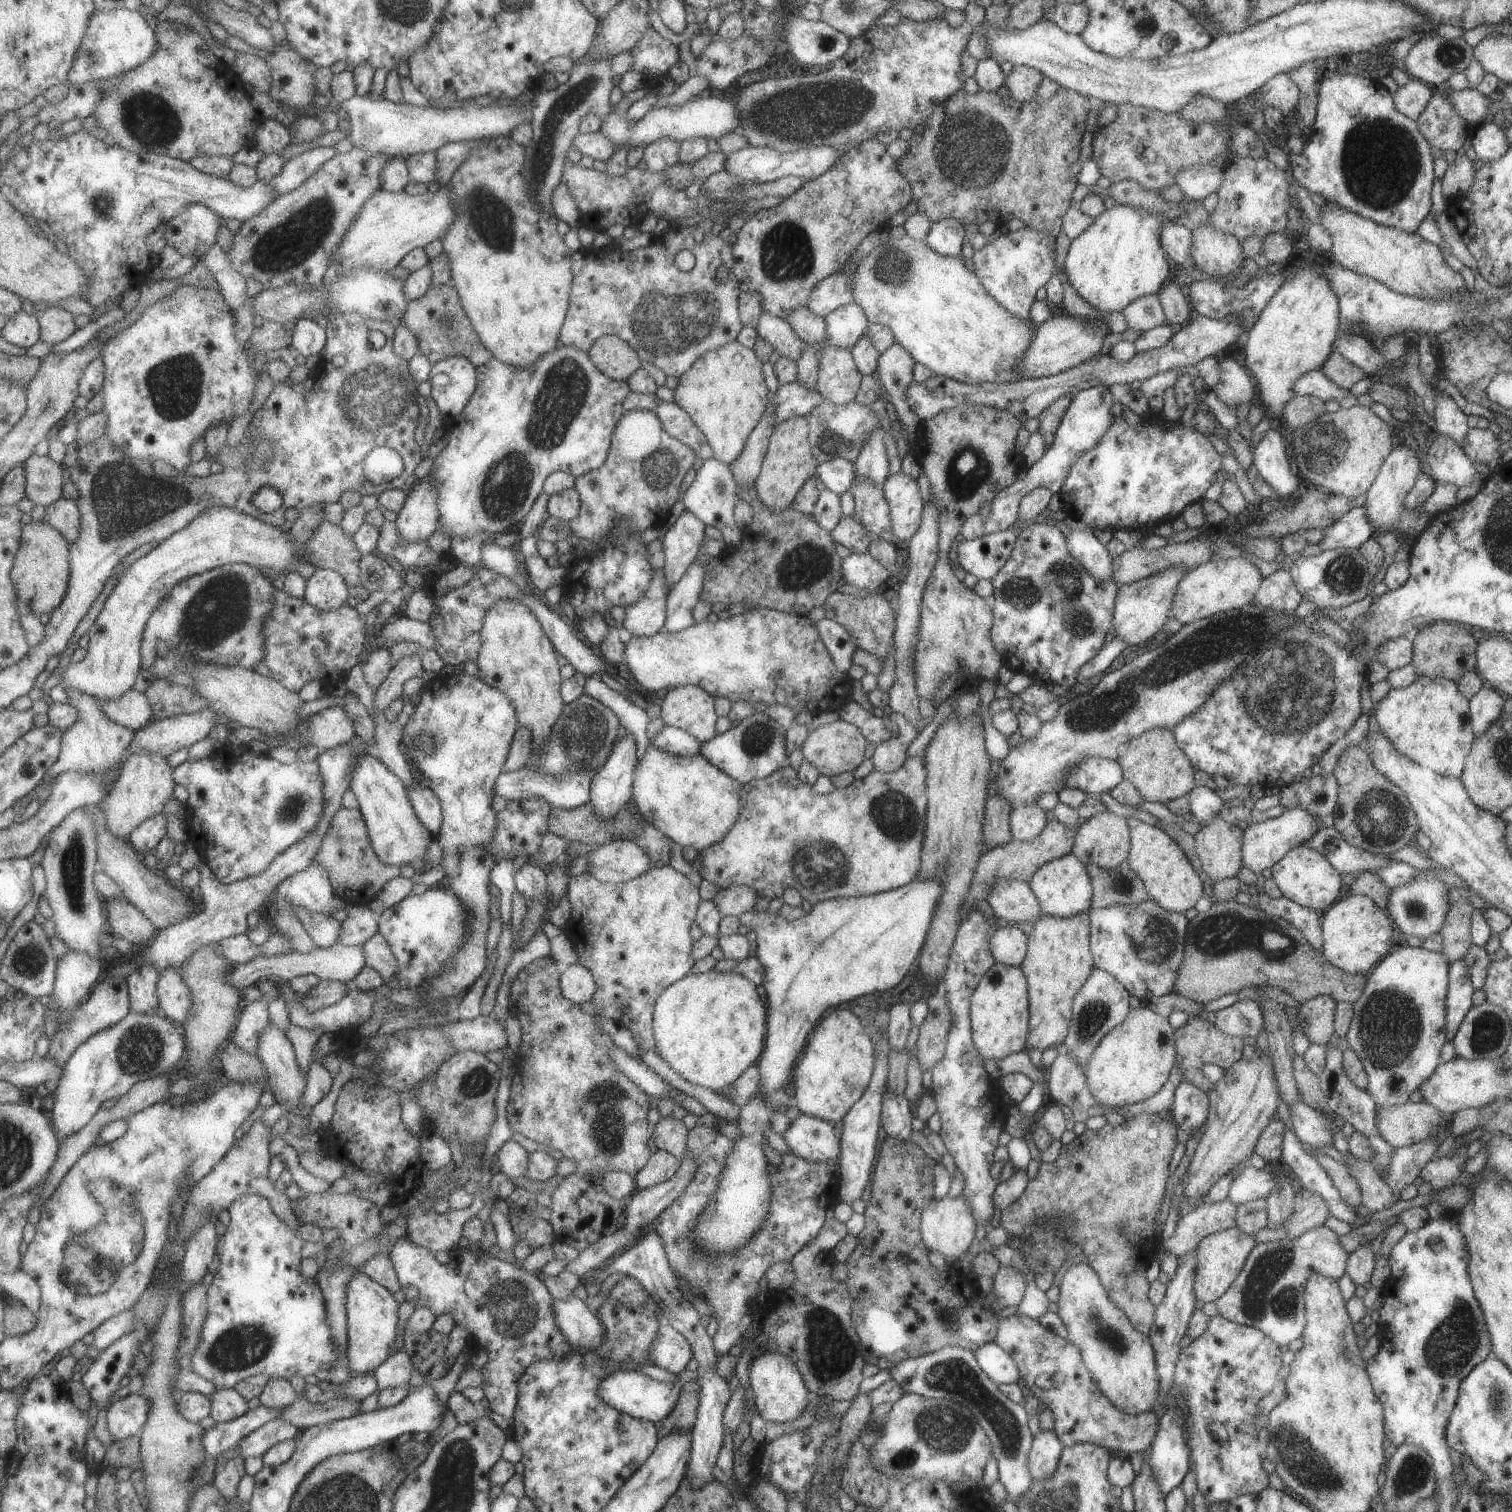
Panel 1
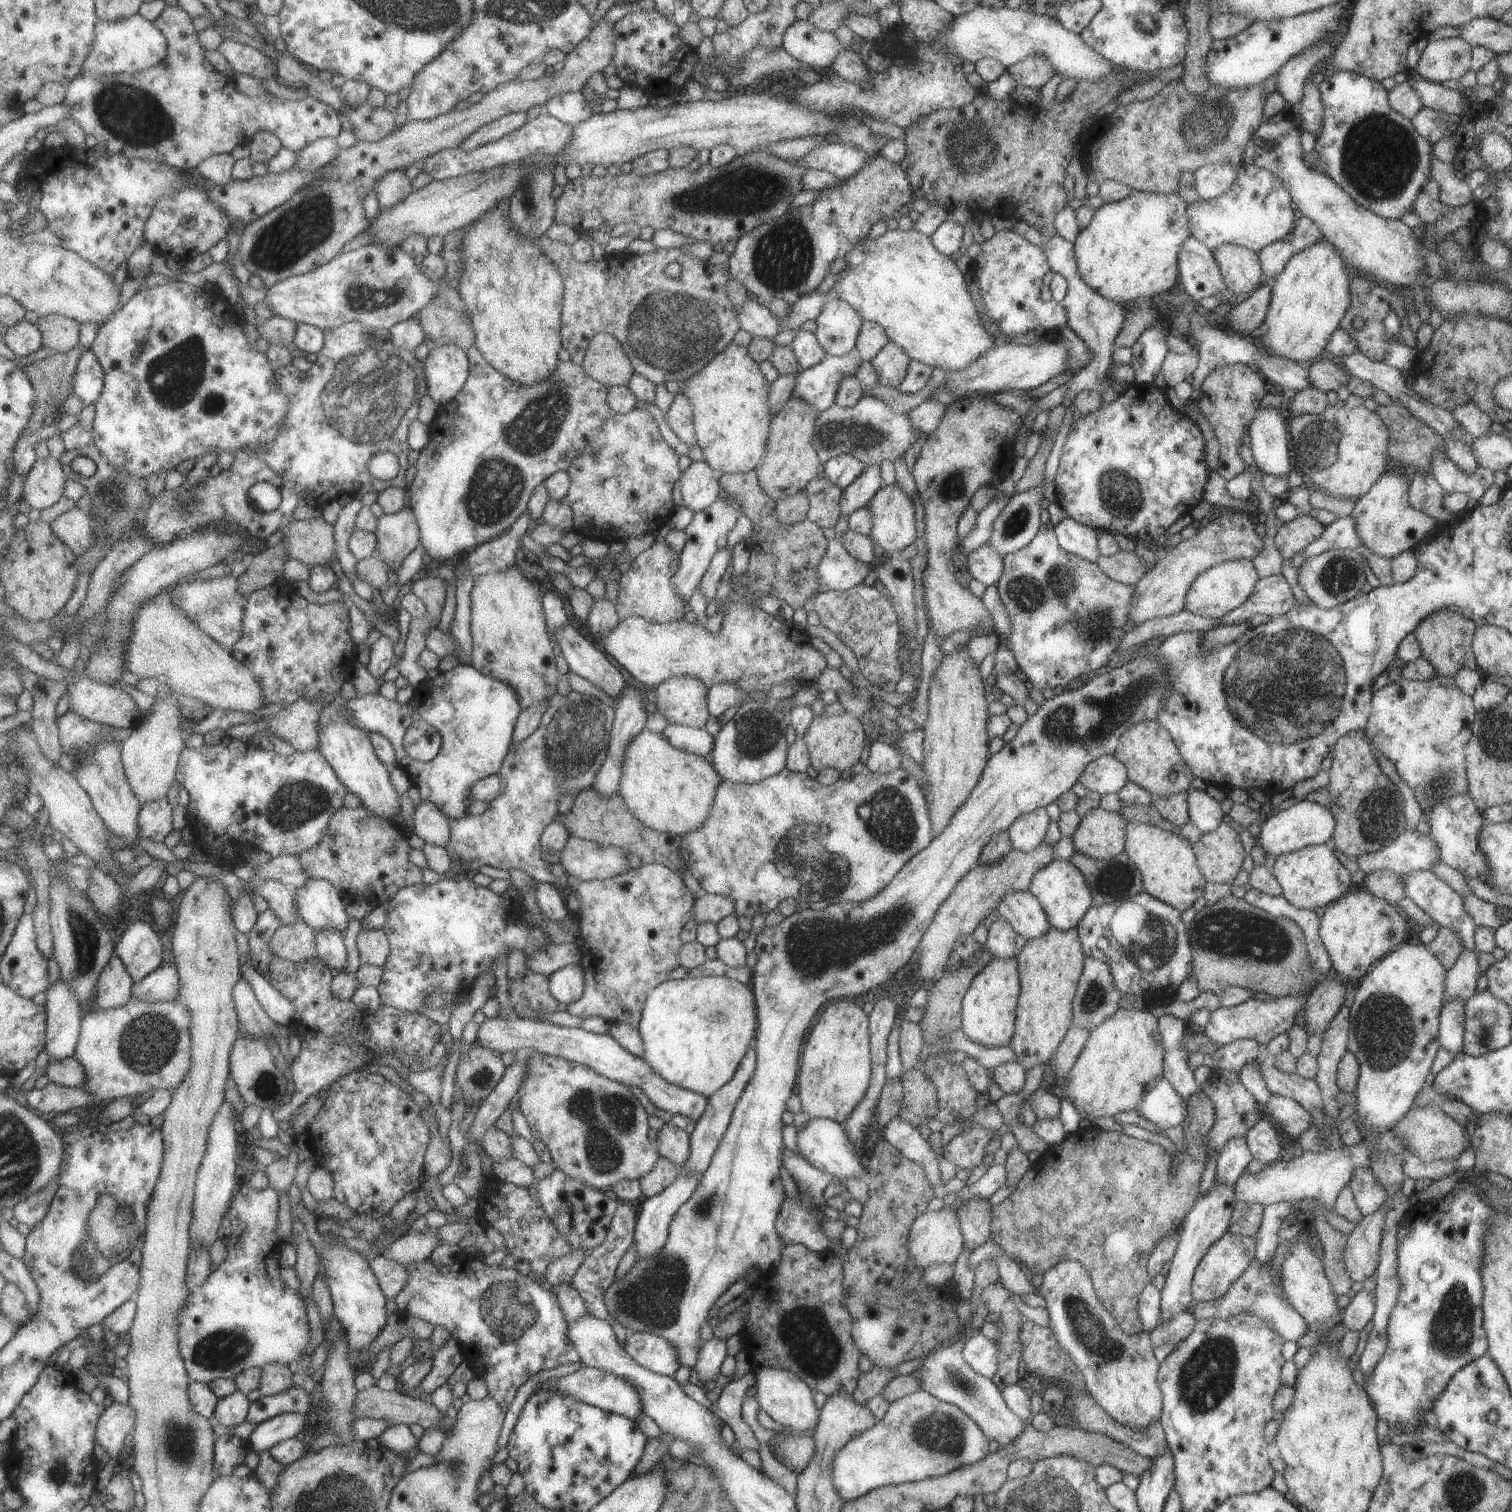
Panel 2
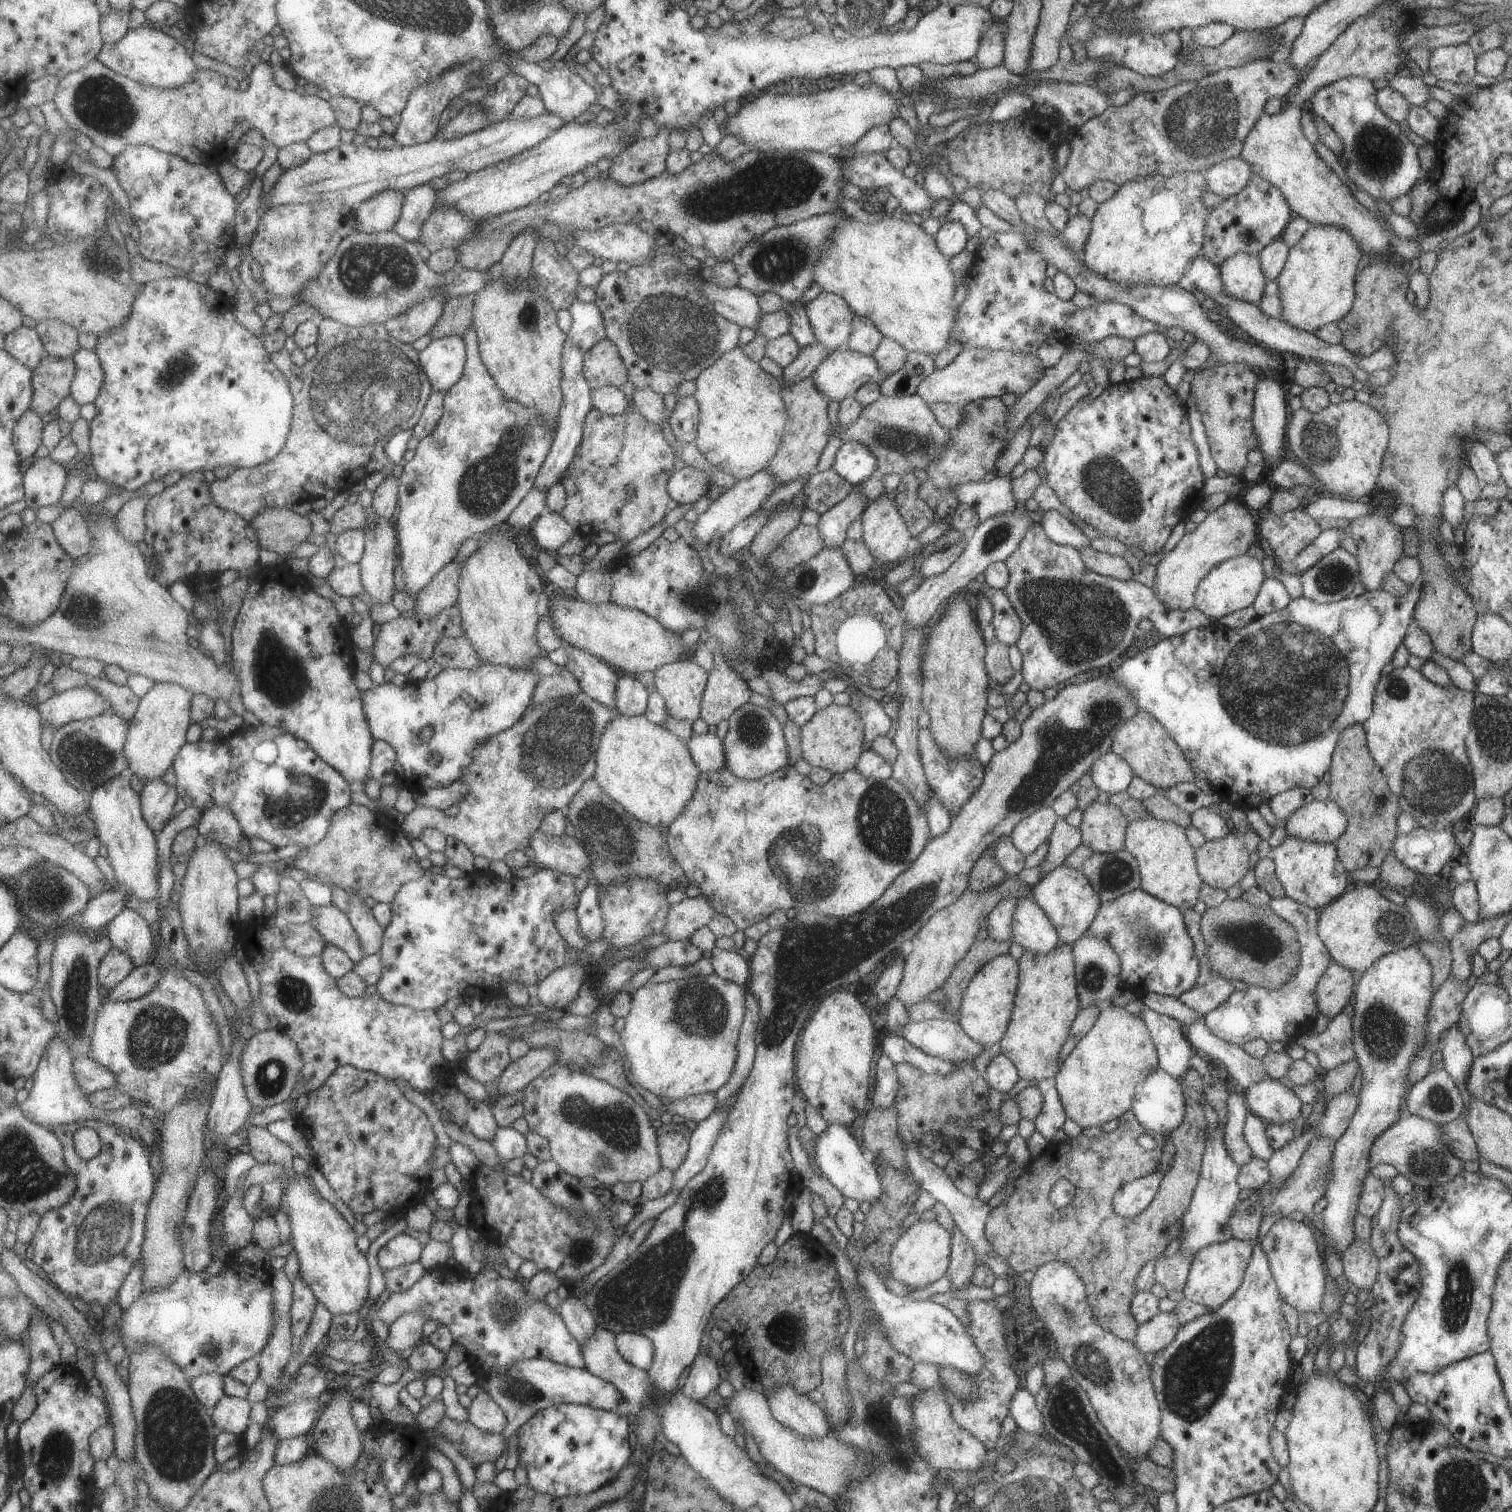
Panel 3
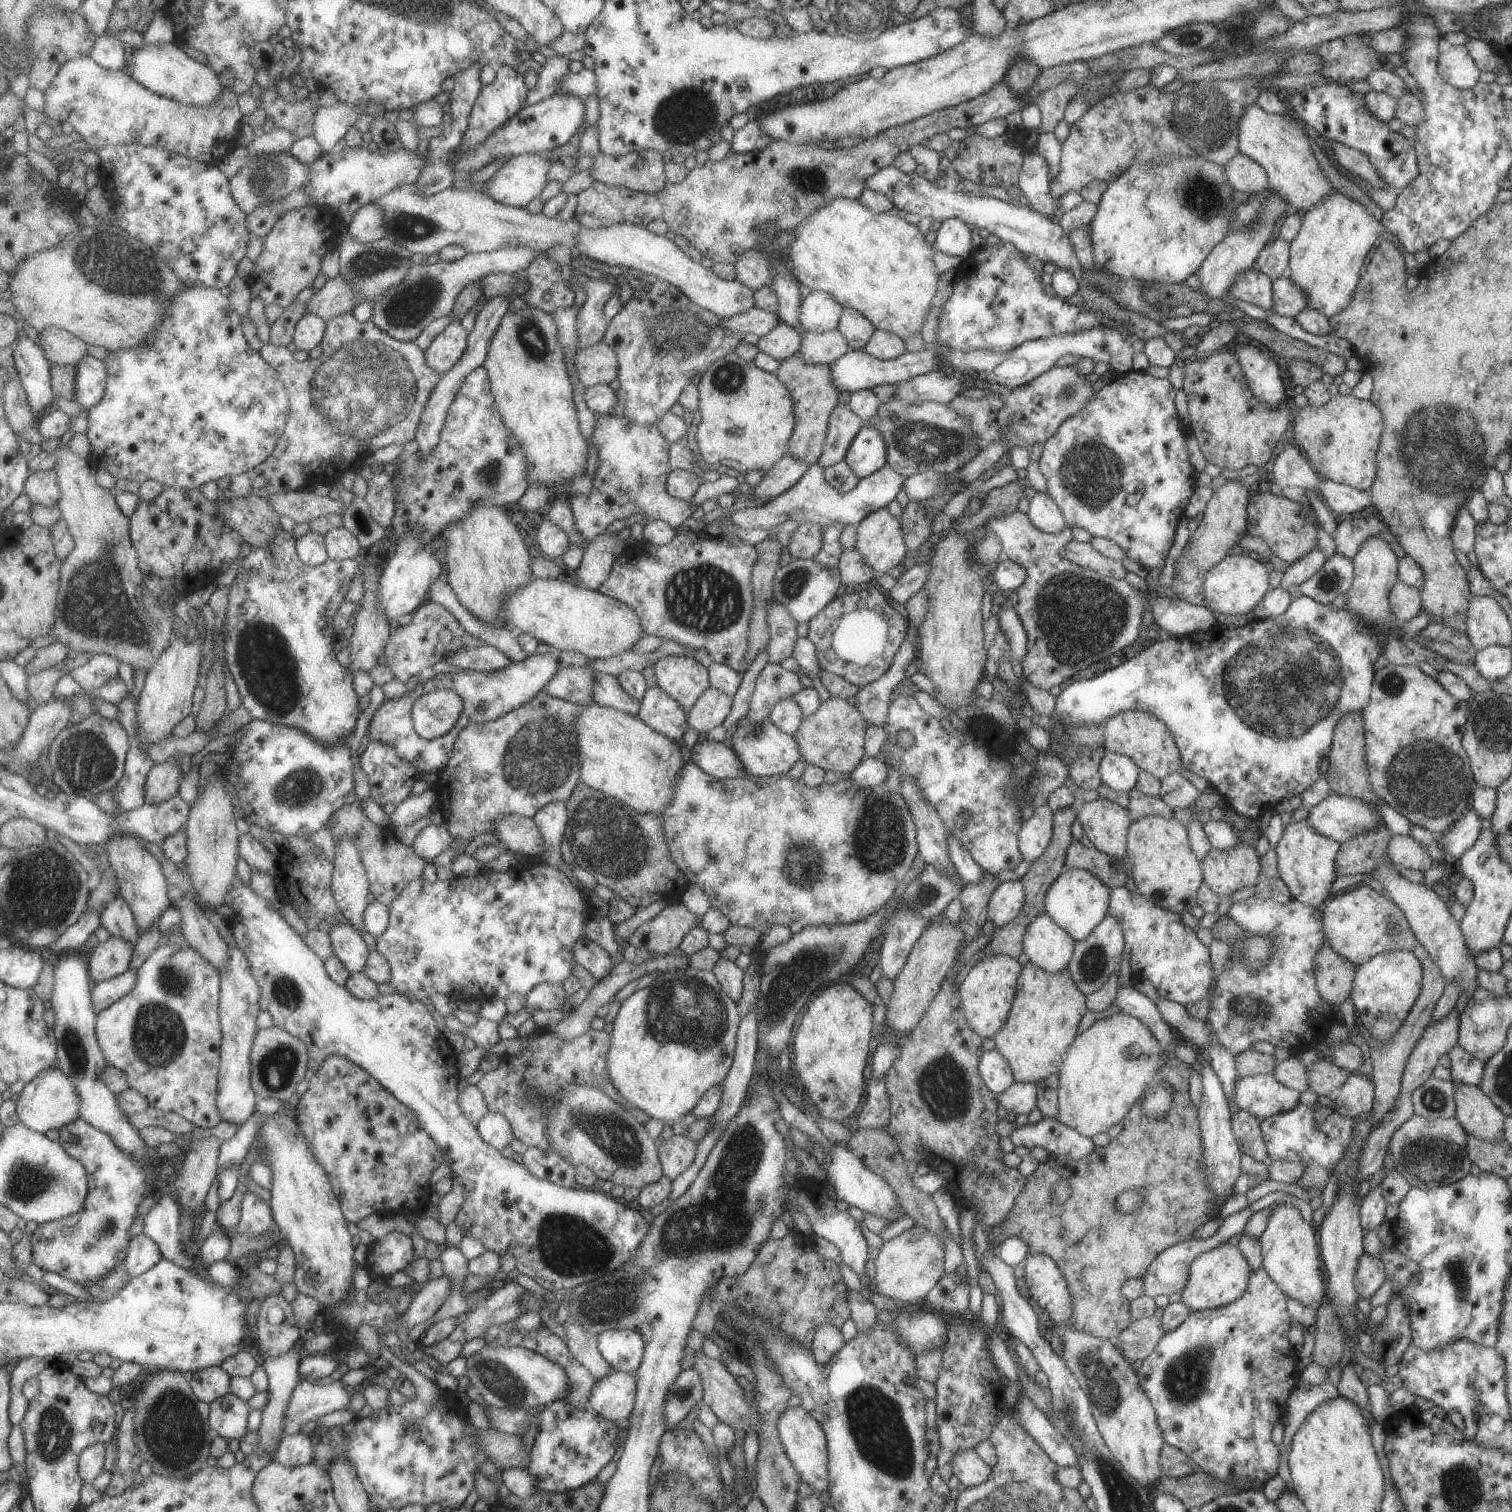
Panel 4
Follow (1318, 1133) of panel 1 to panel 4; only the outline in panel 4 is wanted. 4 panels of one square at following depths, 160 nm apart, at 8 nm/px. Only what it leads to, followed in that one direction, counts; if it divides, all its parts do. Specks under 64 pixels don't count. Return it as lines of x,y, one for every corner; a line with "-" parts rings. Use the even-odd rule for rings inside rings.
1273,1074
1237,1077
1233,1102
1258,1119
1290,1111
1299,1103
1299,1093
1283,1086

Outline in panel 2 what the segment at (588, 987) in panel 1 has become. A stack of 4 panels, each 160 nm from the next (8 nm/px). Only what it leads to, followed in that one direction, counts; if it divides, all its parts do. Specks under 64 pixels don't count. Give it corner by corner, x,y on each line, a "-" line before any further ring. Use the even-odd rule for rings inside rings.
569,965
550,976
550,989
559,1002
577,1002
585,990
585,973
581,965

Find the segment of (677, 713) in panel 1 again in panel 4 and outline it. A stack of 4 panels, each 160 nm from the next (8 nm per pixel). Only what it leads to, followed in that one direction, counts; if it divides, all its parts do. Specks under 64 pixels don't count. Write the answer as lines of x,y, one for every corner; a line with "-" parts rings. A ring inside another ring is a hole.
667,656
653,664
657,686
686,714
695,700
709,687
707,669
691,656

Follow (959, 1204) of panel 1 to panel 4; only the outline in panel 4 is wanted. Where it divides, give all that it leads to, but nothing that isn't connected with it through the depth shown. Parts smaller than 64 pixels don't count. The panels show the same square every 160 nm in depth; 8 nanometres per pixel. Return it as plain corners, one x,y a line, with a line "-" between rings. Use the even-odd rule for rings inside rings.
913,1225
887,1242
883,1241
874,1260
875,1272
870,1289
888,1299
906,1302
915,1309
917,1301
925,1299
939,1279
942,1278
944,1246
938,1244
933,1232

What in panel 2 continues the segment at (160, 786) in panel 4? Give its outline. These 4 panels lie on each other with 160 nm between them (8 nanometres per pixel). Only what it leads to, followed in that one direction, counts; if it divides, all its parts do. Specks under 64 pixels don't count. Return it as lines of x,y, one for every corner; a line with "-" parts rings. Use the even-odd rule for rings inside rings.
168,799
147,803
140,812
140,836
163,842
173,832
173,805

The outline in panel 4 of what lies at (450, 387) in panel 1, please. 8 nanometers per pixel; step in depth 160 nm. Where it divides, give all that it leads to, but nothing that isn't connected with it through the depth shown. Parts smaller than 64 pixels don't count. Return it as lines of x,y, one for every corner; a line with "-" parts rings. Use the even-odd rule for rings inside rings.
451,321
426,350
431,368
444,374
454,368
467,351
469,336
469,330
463,326
463,322

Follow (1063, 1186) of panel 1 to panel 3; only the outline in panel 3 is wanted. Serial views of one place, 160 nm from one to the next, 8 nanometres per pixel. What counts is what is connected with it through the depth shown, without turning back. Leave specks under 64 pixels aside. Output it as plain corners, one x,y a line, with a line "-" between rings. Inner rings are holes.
1192,1067
1187,1068
1187,1072
1179,1078
1179,1084
1185,1093
1185,1115
1179,1126
1171,1130
1167,1136
1161,1137
1161,1134
1141,1126
1135,1119
1133,1112
1127,1111
1119,1116
1118,1126
1112,1132
1101,1133
1100,1136
1093,1138
1079,1134
1075,1138
1067,1138
1065,1142
1048,1142
1038,1157
1029,1160
1023,1174
1015,1179
1015,1188
1011,1192
1011,1196
1007,1196
1007,1200
1003,1200
999,1206
993,1207
984,1222
985,1239
989,1242
991,1250
1007,1262
1012,1277
1025,1271
1033,1272
1039,1266
1050,1261
1057,1261
1077,1268
1075,1272
1083,1282
1085,1300
1087,1300
1097,1324
1103,1330
1111,1332
1113,1336
1128,1342
1133,1341
1137,1329
1130,1312
1131,1298
1135,1294
1135,1276
1147,1260
1156,1260
1172,1239
1179,1236
1181,1218
1191,1202
1199,1179
1203,1144
1205,1144
1207,1137
1207,1123
1200,1103
1204,1087
1201,1084
1200,1075
-
1140,1134
1149,1135
1155,1141
1153,1150
1144,1150
1137,1144
-
1165,1140
1169,1140
1173,1144
1173,1160
1171,1160
1171,1166
1163,1172
1157,1193
1153,1196
1149,1206
1133,1217
1121,1217
1115,1212
1111,1212
1111,1198
1117,1188
1145,1177
1151,1172
1155,1172
1157,1166
1161,1166
1161,1150
1163,1150
-
1059,1179
1068,1180
1075,1187
1073,1200
1064,1208
1055,1208
1047,1199
1048,1189

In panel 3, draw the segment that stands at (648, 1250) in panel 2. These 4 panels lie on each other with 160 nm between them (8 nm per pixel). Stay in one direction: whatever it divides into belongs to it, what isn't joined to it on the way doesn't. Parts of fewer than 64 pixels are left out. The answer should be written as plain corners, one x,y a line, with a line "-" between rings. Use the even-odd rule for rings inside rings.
731,1094
719,1108
713,1110
710,1116
704,1120
697,1122
695,1128
691,1131
691,1138
688,1141
688,1152
685,1161
680,1168
672,1172
673,1174
673,1190
681,1191
681,1188
687,1184
693,1176
696,1176
703,1168
709,1157
709,1152
713,1149
713,1144
719,1134
719,1128
723,1126
729,1110
733,1108
737,1094

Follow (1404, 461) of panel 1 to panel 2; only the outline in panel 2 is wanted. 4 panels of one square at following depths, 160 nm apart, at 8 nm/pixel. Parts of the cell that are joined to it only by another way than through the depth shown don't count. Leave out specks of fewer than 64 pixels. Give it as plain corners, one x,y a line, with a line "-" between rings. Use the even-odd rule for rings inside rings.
1389,466
1369,487
1363,496
1356,499
1351,511
1355,528
1362,545
1376,555
1392,559
1400,552
1413,548
1428,536
1437,521
1408,503
1410,477
1401,468

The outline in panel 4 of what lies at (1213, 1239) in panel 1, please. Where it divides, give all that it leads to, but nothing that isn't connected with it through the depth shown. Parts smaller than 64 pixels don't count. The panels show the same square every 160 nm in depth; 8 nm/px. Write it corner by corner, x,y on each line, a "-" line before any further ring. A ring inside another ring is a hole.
1227,1242
1197,1256
1189,1266
1188,1280
1180,1301
1191,1311
1217,1309
1239,1299
1249,1284
1251,1268
1237,1247

